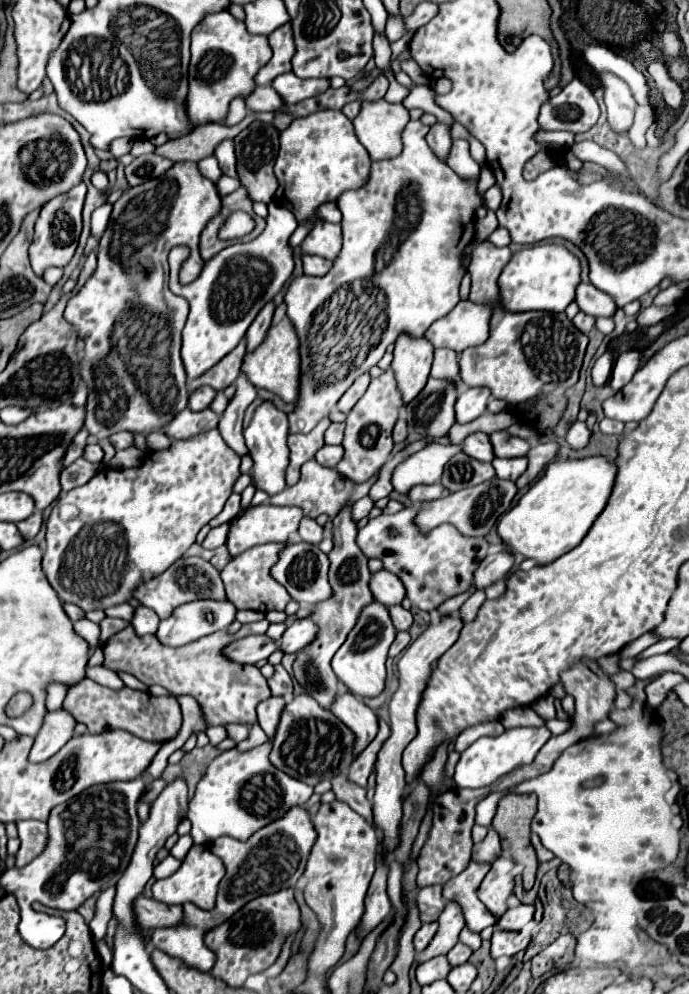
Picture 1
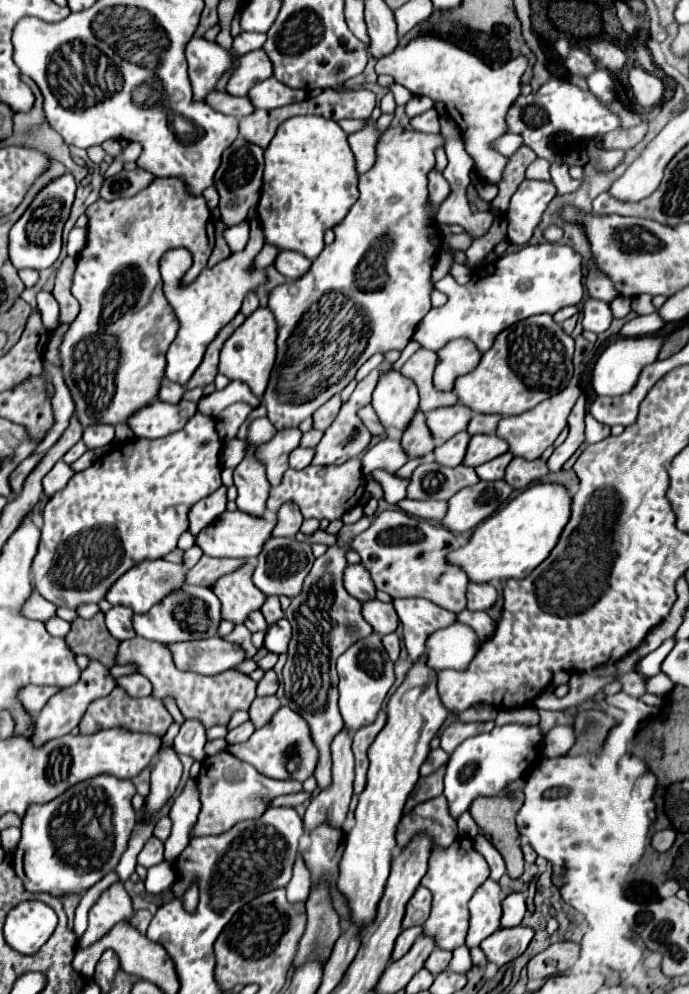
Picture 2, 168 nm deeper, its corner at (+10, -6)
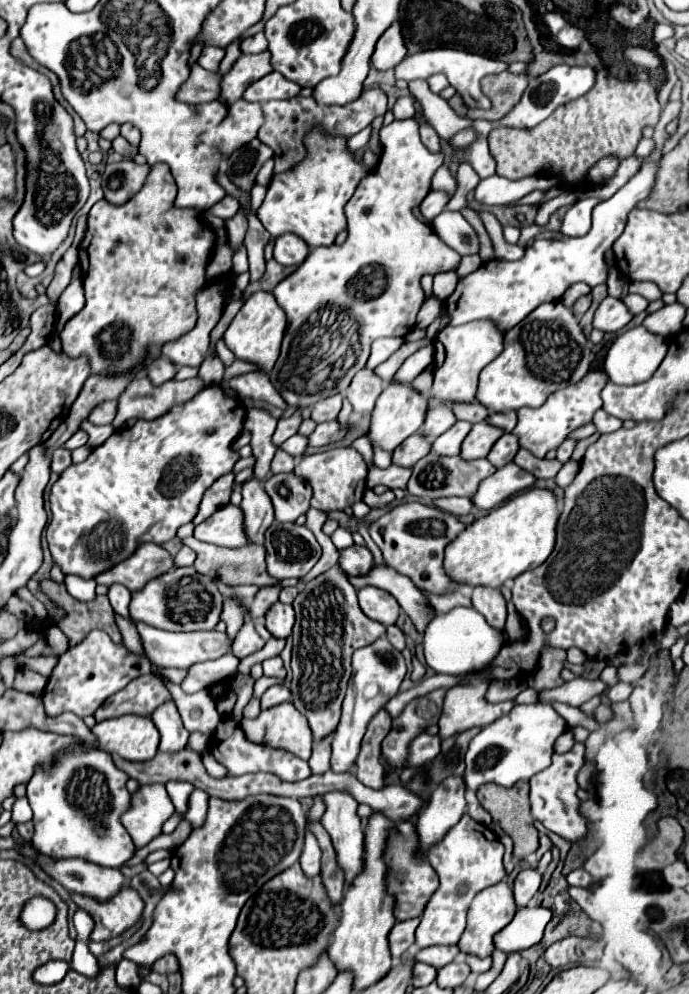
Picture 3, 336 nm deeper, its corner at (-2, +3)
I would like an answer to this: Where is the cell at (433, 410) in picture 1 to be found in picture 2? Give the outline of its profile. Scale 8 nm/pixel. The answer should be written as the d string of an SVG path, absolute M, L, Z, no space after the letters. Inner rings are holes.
M417 412L415 418L411 420L409 428L403 432L401 448L403 448L403 452L405 452L409 458L427 456L427 454L435 448L433 438L431 438L431 434L429 434L429 428L425 426L425 416L423 416L423 412Z

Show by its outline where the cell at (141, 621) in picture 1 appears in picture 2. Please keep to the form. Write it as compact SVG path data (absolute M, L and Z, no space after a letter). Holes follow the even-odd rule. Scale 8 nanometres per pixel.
M113 606L109 612L105 612L105 624L111 636L115 636L117 640L133 638L135 630L131 626L131 616L133 610L129 610L127 606Z

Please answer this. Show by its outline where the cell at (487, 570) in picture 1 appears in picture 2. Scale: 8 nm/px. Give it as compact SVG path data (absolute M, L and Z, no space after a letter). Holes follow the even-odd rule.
M469 582L467 588L467 610L477 612L477 610L489 610L497 600L497 592L491 584L475 584Z

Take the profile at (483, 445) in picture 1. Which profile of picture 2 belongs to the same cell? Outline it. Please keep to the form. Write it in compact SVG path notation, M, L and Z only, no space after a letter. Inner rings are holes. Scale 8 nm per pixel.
M465 430L457 432L453 438L443 442L441 446L437 446L433 450L433 456L435 456L437 464L441 464L441 466L459 466L465 458L467 444L469 444L469 434Z

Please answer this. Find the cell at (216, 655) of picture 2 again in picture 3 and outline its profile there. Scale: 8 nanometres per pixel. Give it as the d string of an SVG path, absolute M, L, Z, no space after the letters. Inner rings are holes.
M137 623L137 631L143 639L145 653L149 661L155 667L179 667L179 669L189 669L195 663L203 663L209 659L219 659L231 651L231 639L227 633L219 631L193 631L193 633L173 633L173 631L163 631L155 629L145 623Z

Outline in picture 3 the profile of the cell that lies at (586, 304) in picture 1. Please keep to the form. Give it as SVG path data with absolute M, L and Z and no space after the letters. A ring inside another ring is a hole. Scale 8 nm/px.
M605 297L595 311L593 327L607 331L607 333L617 333L619 329L623 329L631 321L631 317L633 315L627 311L627 307L621 299Z

